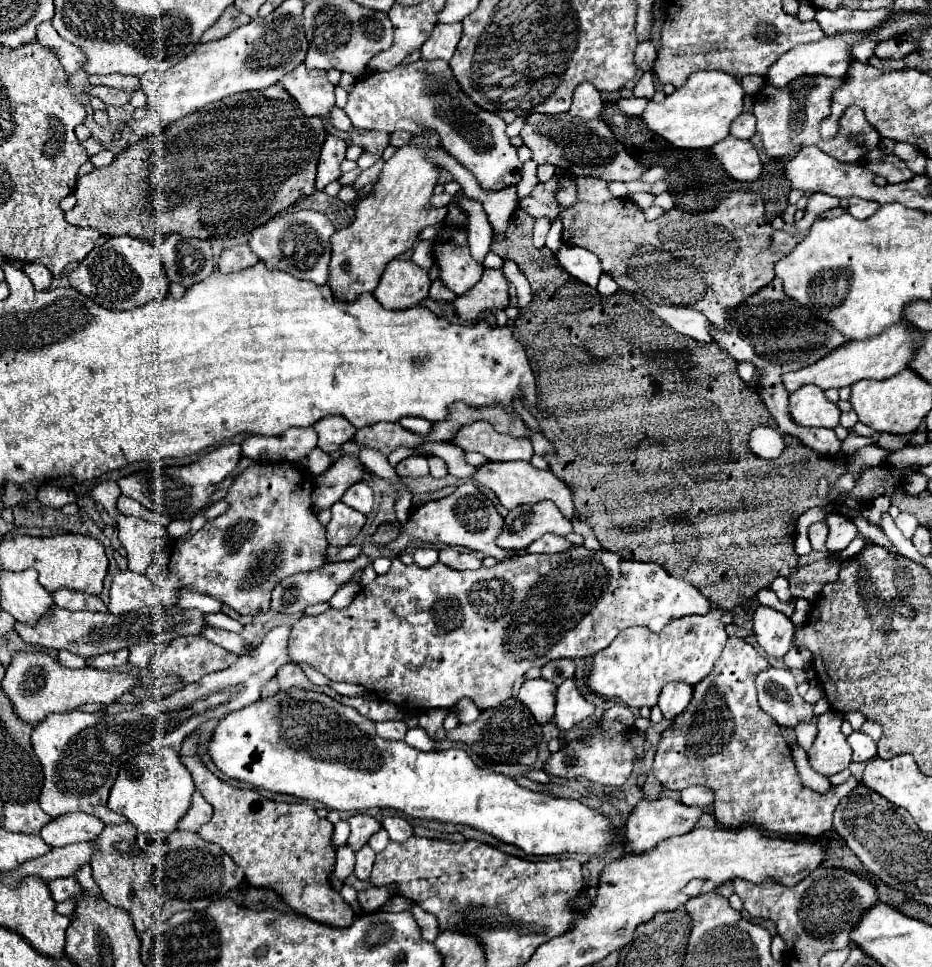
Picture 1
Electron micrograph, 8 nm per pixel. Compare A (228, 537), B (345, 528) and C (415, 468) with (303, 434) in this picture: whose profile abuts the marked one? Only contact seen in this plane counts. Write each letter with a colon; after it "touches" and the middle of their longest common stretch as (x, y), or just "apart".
A: touches (278, 461)
B: apart
C: apart

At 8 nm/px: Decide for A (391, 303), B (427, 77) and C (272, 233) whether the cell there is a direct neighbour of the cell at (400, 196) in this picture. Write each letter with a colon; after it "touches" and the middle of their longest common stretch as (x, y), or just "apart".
A: touches (382, 273)
B: touches (426, 133)
C: touches (330, 255)

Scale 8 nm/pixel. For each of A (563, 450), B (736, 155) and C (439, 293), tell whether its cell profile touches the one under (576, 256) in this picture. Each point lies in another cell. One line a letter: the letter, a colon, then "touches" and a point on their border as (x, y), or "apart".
A: touches (570, 274)
B: apart
C: apart

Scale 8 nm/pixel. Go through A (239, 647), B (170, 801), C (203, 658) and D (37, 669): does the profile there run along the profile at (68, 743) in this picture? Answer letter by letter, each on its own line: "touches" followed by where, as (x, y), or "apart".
A: touches (246, 653)
B: touches (117, 776)
C: touches (213, 671)
D: touches (55, 712)

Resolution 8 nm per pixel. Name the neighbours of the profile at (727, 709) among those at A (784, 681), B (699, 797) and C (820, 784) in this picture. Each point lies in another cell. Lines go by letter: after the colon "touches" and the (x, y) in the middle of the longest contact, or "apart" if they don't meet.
A: touches (758, 701)
B: touches (707, 787)
C: touches (800, 781)

